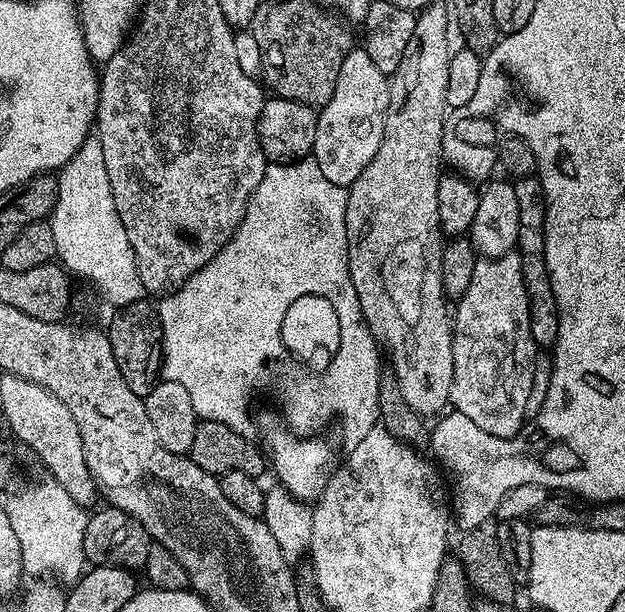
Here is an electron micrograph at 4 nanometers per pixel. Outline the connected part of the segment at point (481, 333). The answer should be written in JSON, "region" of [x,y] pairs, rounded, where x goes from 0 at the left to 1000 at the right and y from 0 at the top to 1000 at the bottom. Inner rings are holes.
{"region":[[[821,408],[802,418],[763,423],[758,444],[752,453],[752,467],[746,467],[746,480],[739,480],[739,487],[728,492],[726,497],[723,570],[726,572],[726,624],[723,626],[722,665],[731,673],[746,676],[746,683],[752,683],[752,690],[760,690],[765,694],[765,703],[778,703],[778,709],[797,716],[818,716],[829,711],[832,701],[842,691],[842,650],[848,650],[851,605],[858,600],[861,587],[861,570],[848,546],[848,500],[845,498],[845,482],[835,454],[835,428],[832,426],[830,410]]]}

